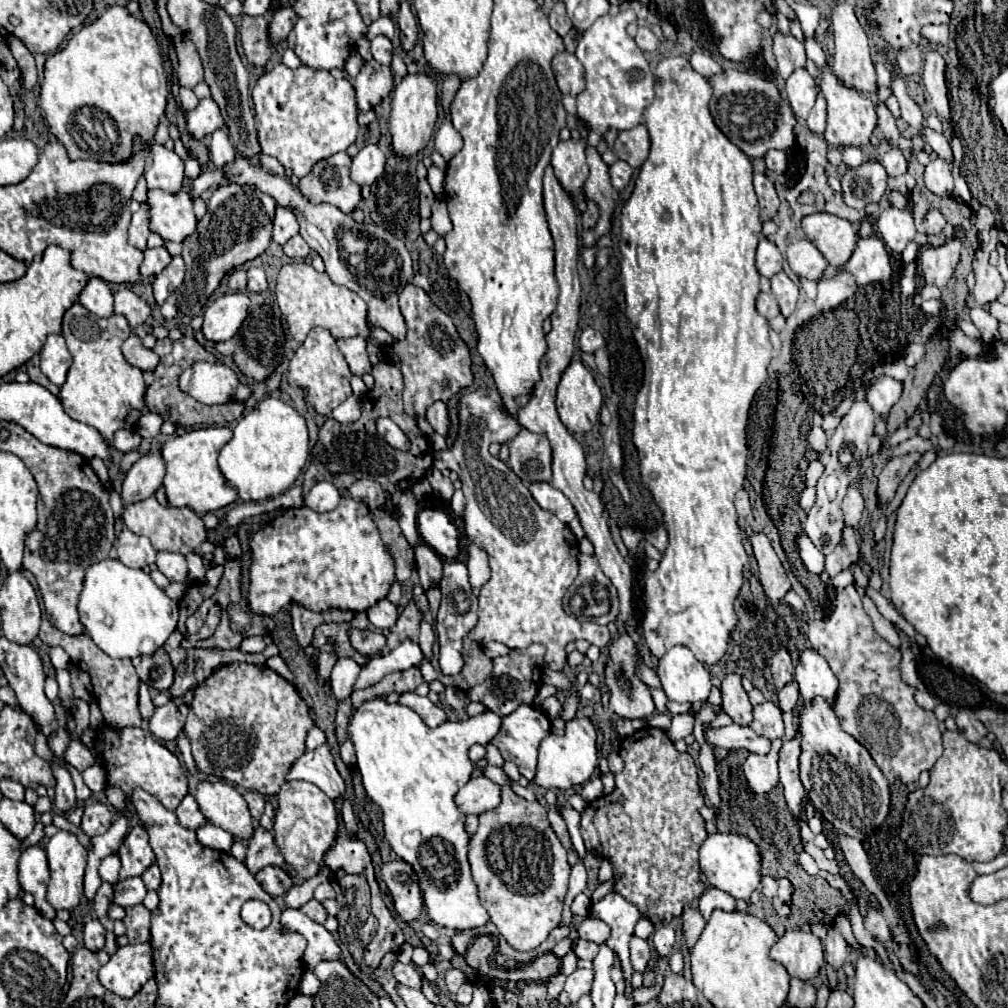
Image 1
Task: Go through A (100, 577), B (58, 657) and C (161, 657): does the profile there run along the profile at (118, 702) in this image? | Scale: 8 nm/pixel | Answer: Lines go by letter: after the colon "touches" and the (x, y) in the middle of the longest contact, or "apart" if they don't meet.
A: touches (102, 649)
B: touches (64, 651)
C: touches (135, 670)

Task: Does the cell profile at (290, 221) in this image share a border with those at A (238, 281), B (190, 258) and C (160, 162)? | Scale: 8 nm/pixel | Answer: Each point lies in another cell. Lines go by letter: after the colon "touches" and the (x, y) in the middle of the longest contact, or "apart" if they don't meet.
A: apart
B: touches (272, 224)
C: apart

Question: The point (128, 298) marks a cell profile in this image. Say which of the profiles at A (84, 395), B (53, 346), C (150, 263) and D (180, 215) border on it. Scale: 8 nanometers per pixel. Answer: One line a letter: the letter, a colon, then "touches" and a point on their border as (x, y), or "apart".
A: touches (125, 318)
B: apart
C: apart
D: apart

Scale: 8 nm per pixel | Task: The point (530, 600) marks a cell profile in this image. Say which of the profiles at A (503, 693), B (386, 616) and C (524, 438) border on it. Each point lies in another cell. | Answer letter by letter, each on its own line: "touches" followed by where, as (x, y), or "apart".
A: touches (533, 643)
B: apart
C: touches (516, 474)

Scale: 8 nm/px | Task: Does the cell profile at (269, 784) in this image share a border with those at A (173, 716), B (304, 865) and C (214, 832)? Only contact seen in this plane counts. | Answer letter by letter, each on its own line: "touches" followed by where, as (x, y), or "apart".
A: touches (188, 710)
B: touches (279, 789)
C: apart

